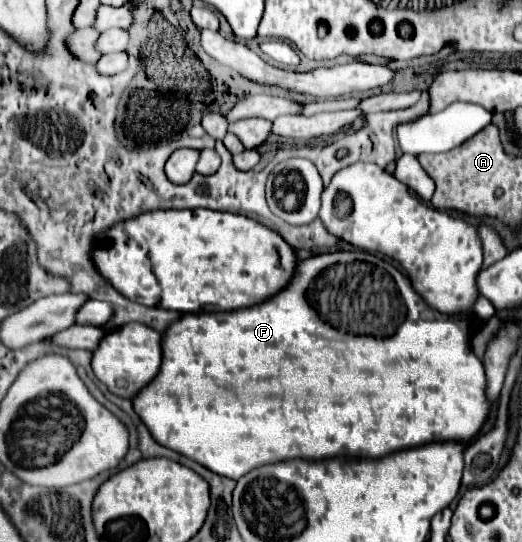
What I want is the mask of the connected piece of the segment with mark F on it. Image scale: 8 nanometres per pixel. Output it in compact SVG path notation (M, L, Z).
M363 250L353 252L329 252L317 254L303 262L297 262L295 274L289 284L277 292L275 296L231 312L213 312L213 314L183 314L173 320L161 338L163 362L157 376L141 388L133 398L133 408L141 422L149 428L151 436L165 448L171 448L207 470L239 480L245 472L261 464L273 464L289 458L305 458L305 460L321 460L333 456L365 456L379 458L409 446L437 442L437 440L471 440L487 420L487 404L485 404L485 368L483 362L471 352L469 336L467 336L467 318L447 316L433 308L429 308L421 296L413 290L407 276L403 276L393 264L383 262Z

